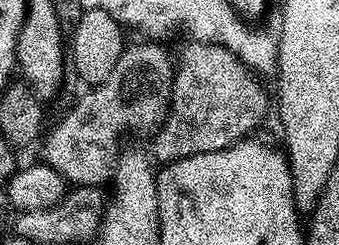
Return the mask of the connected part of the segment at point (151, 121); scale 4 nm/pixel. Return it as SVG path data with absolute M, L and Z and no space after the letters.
M140 40L137 46L129 45L114 64L114 72L106 76L102 84L91 87L68 111L64 119L47 131L44 142L43 165L59 170L64 175L64 181L76 186L103 187L111 179L112 172L116 168L116 160L122 153L120 137L123 134L145 134L151 135L159 130L164 119L168 117L168 108L172 105L172 75L174 73L174 58L152 40Z

